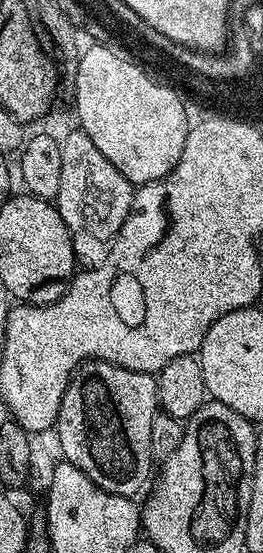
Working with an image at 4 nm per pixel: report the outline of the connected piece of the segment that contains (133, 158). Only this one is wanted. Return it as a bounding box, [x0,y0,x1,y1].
[73,45,189,184]

